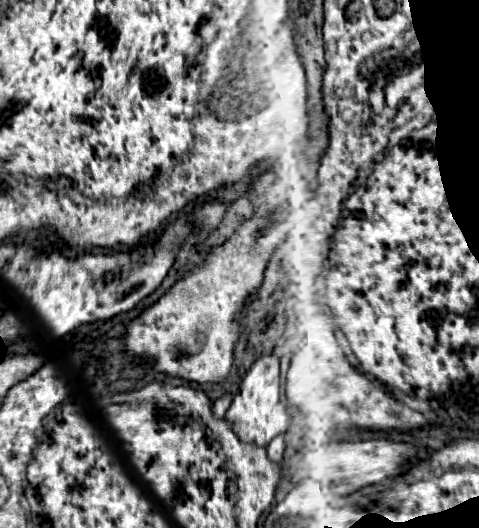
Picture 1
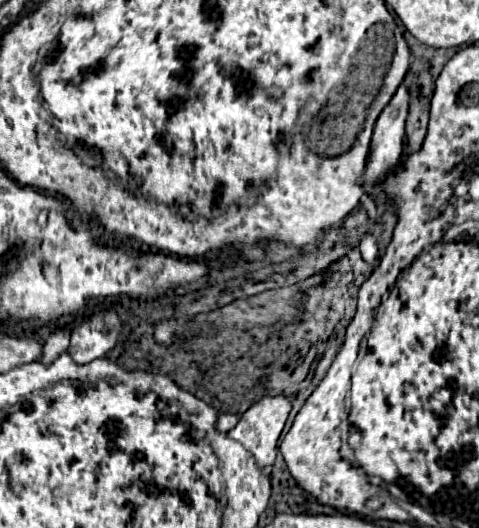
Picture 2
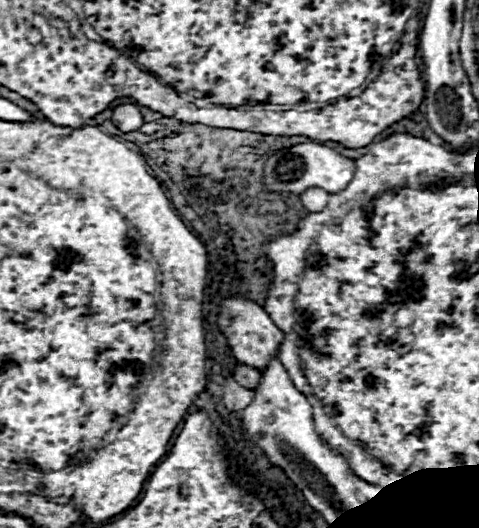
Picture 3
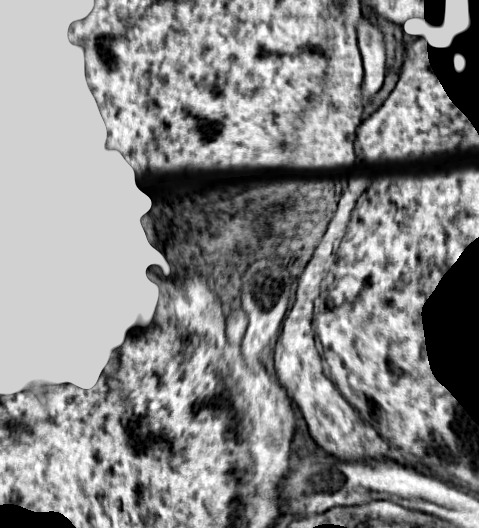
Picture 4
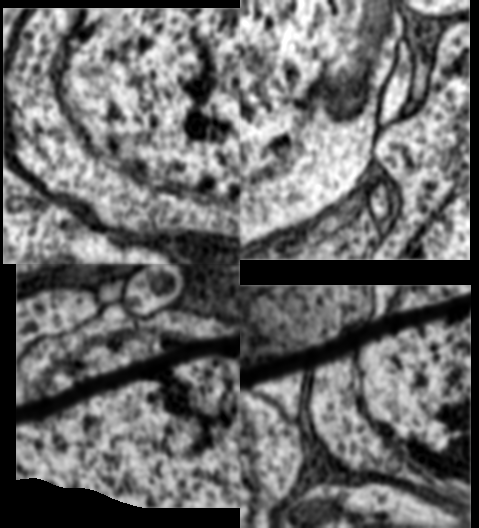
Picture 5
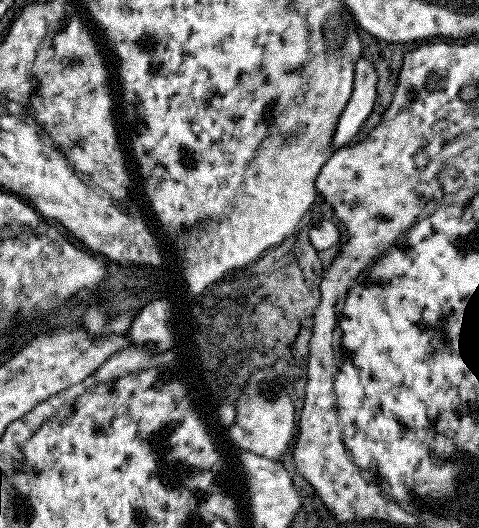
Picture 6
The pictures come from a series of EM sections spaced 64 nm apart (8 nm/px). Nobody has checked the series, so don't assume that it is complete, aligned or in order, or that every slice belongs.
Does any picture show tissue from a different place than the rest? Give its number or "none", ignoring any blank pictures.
none

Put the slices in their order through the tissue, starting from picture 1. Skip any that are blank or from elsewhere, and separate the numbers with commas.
1, 2, 5, 6, 3, 4

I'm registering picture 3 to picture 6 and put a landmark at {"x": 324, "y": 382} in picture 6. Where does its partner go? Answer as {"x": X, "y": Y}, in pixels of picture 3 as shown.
{"x": 279, "y": 116}

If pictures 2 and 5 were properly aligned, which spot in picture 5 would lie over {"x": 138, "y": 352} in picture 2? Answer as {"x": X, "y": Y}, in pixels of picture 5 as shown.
{"x": 195, "y": 308}

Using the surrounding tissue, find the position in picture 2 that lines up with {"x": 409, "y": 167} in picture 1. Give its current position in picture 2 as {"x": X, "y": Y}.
{"x": 463, "y": 263}

